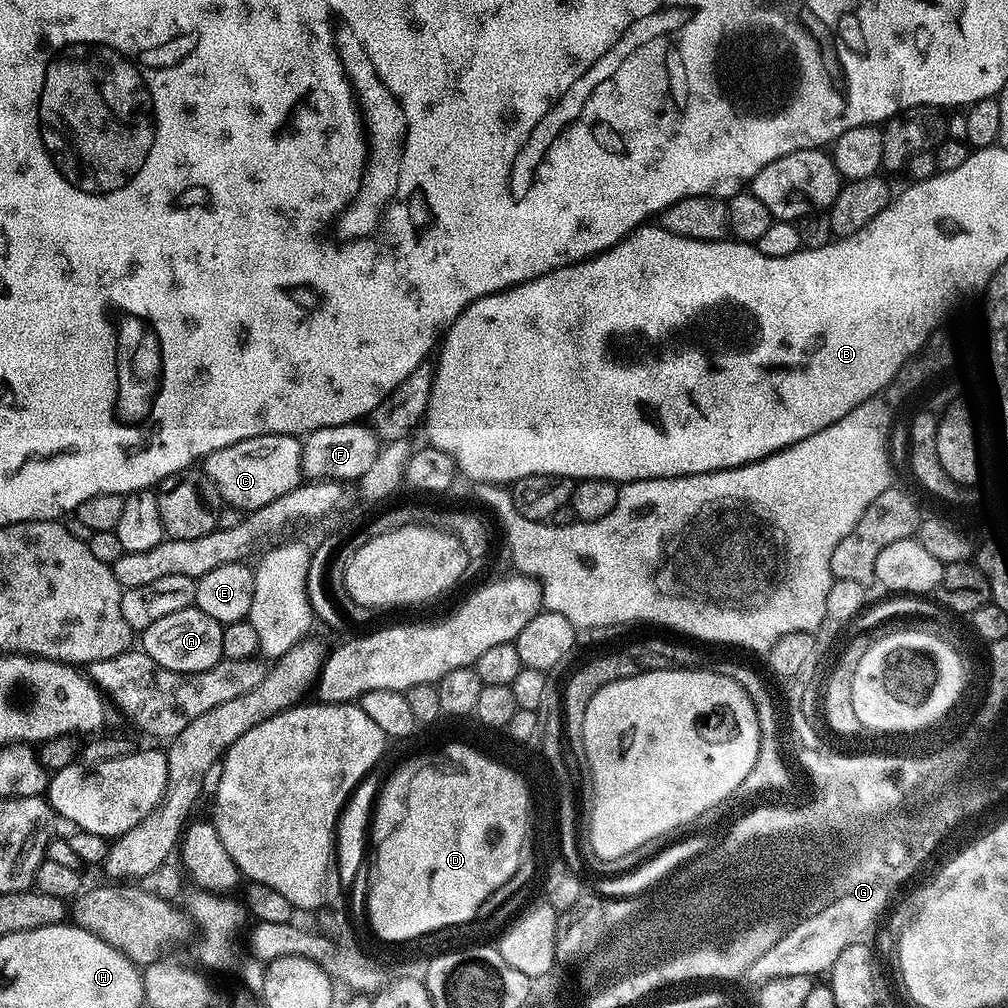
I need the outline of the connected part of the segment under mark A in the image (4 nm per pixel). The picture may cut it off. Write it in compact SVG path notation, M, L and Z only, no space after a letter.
M195 606L158 618L153 625L141 631L141 651L160 666L176 673L200 673L208 670L223 657L221 648L222 626L214 618Z

